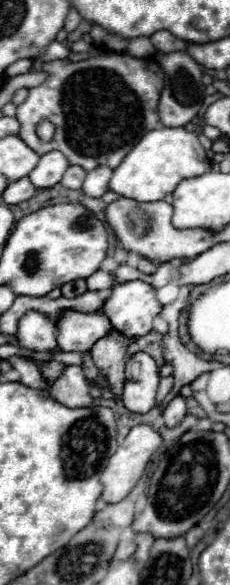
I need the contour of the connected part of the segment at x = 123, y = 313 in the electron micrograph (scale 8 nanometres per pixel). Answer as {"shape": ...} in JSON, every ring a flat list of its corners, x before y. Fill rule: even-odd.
{"shape":[[128,281,112,287,102,313,114,329,126,337,144,337,152,331,154,317,162,311,154,289,144,281]]}

